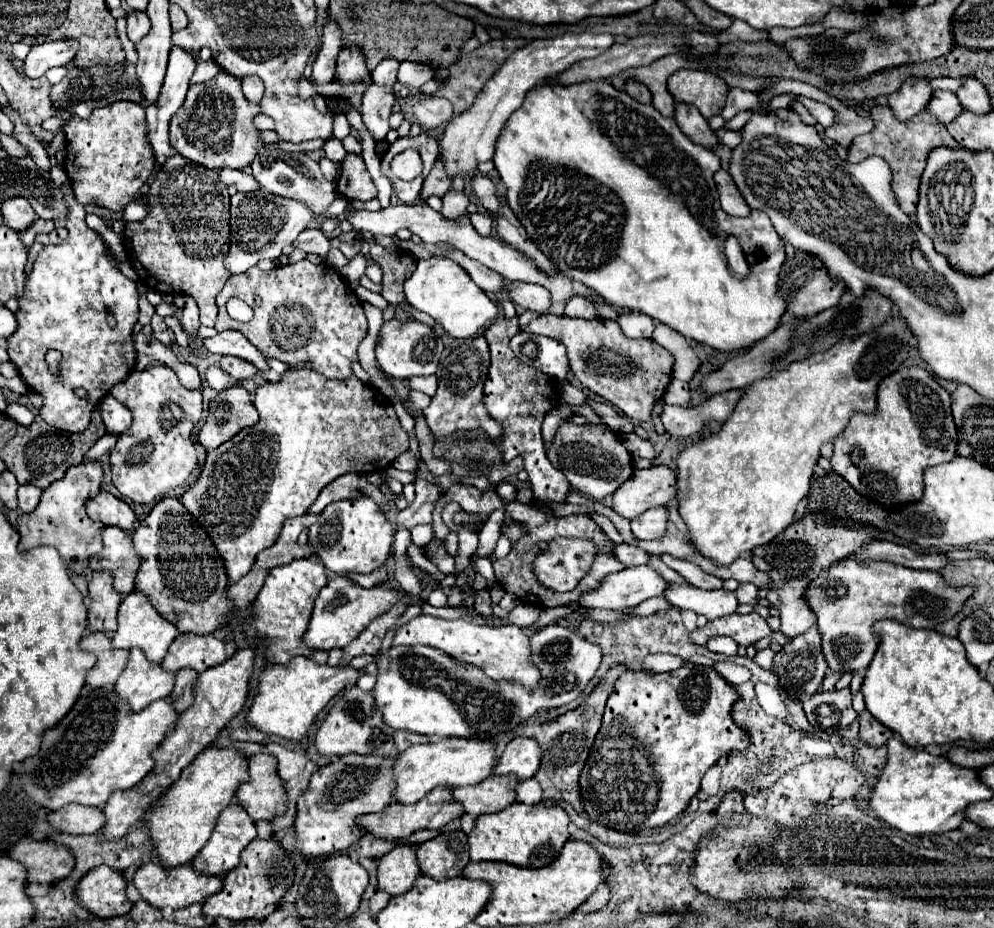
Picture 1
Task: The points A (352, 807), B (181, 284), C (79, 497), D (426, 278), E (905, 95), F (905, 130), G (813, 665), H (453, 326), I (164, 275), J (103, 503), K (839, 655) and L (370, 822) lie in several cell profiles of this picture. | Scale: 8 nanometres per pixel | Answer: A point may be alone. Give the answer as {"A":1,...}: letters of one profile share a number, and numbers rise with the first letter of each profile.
{"A":1,"B":2,"C":3,"D":4,"E":5,"F":6,"G":7,"H":4,"I":2,"J":8,"K":9,"L":10}

